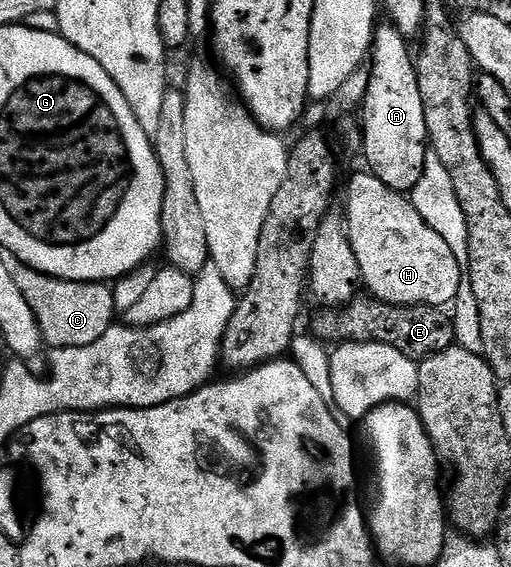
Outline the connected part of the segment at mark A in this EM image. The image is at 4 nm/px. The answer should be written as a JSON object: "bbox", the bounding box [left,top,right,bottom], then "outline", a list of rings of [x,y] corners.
{"bbox":[360,23,429,193],"outline":[[[390,23],[379,24],[374,30],[374,43],[372,46],[372,60],[369,62],[370,82],[368,83],[366,97],[360,106],[363,126],[362,155],[370,167],[369,172],[380,179],[388,187],[398,192],[410,193],[420,181],[424,173],[429,148],[427,124],[424,118],[424,103],[420,99],[418,86],[418,71],[412,49],[408,46],[407,38],[402,37],[400,31]]]}

